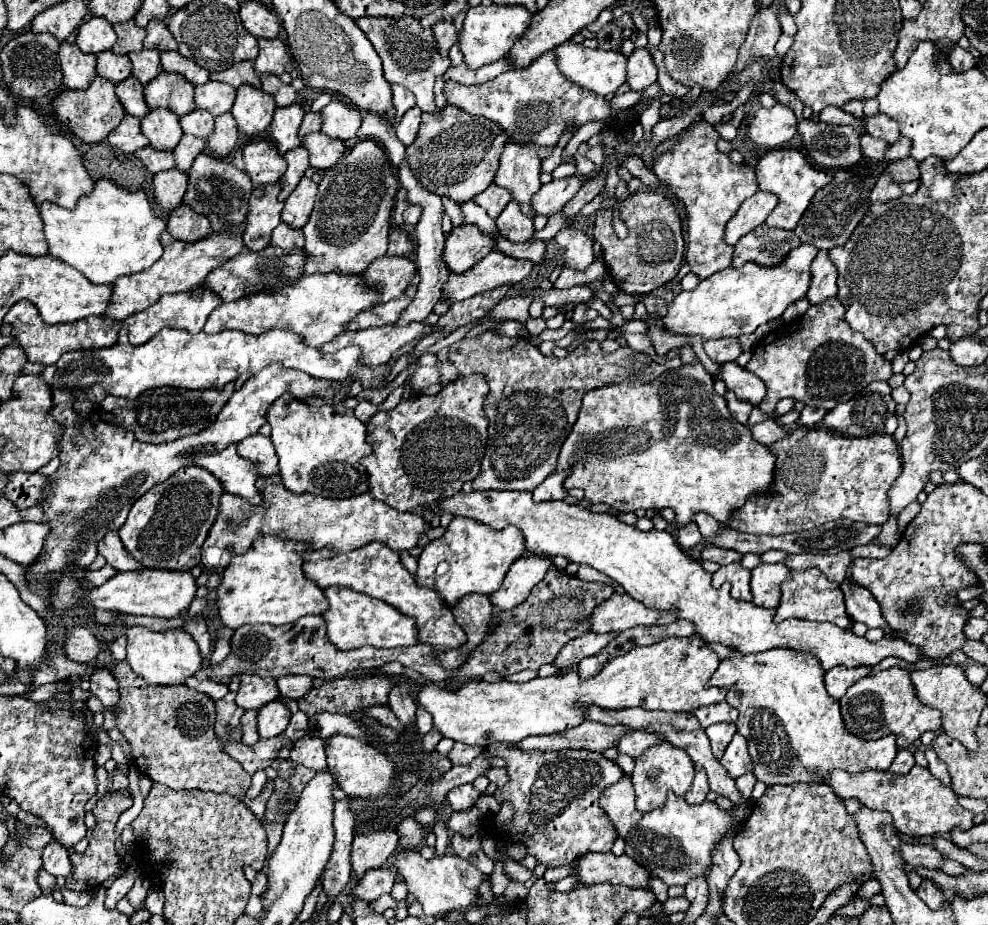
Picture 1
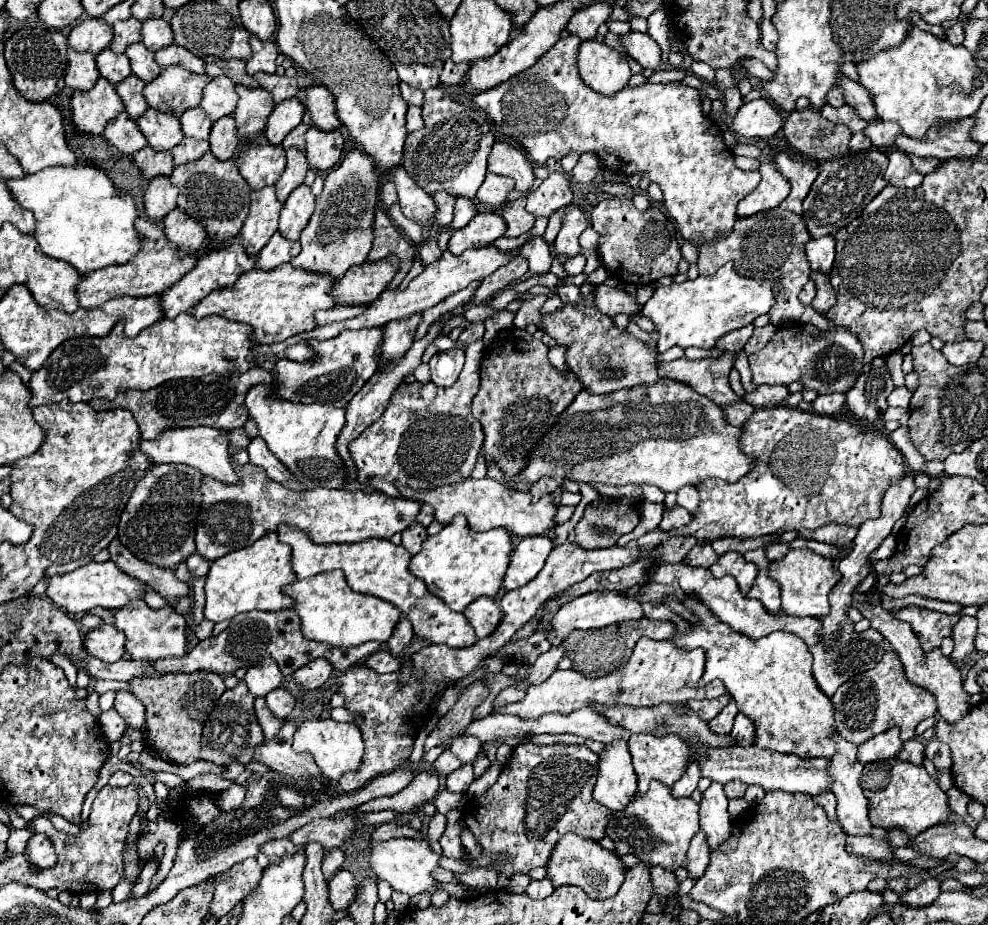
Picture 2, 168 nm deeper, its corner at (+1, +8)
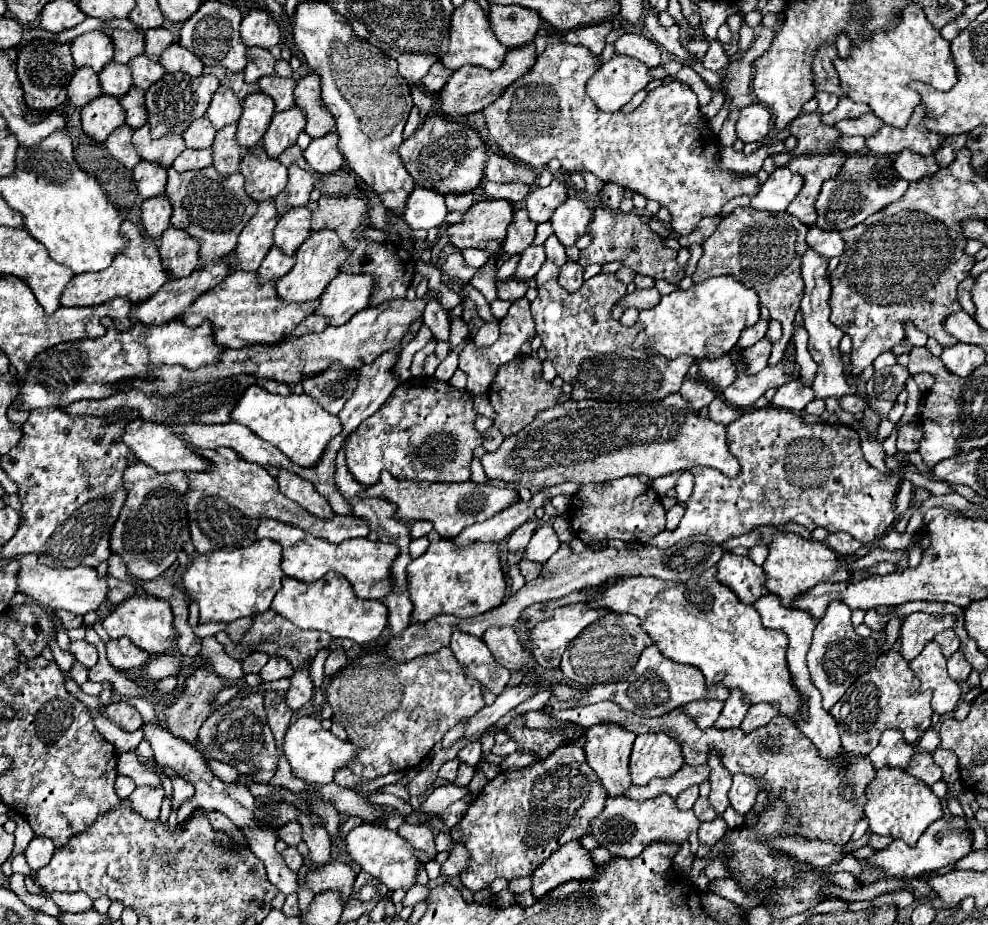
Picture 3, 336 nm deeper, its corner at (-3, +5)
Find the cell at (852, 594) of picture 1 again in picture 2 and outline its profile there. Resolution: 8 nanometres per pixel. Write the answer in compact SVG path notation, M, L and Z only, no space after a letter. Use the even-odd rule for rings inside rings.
M852 603L872 625L872 629L876 629L878 633L882 633L882 637L886 641L890 641L890 645L896 649L896 653L900 655L900 661L904 663L904 669L906 669L906 677L918 685L918 687L924 687L928 689L934 697L936 697L936 703L938 703L938 713L948 721L948 723L954 723L958 719L962 719L968 711L970 711L970 705L968 705L968 693L962 689L962 675L960 675L960 669L948 659L942 655L940 649L932 649L928 653L924 653L920 649L920 641L918 637L912 633L910 625L896 619L894 615L890 615L888 611L884 611L880 605L870 605L870 603Z

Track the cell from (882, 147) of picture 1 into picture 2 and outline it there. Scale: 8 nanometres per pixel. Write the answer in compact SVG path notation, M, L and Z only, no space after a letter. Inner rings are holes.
M856 133L856 135L850 137L848 147L850 147L852 151L868 151L868 149L872 149L872 143L868 141L868 137L866 137L864 133Z

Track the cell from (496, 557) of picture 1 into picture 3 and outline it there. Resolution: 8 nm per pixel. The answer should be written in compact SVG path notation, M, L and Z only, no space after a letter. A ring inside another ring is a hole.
M440 538L432 542L426 554L408 564L408 592L414 604L412 622L426 622L438 614L452 614L458 618L470 618L482 614L494 606L500 606L506 594L506 578L500 564L498 542L476 542L476 544L452 544L452 538Z

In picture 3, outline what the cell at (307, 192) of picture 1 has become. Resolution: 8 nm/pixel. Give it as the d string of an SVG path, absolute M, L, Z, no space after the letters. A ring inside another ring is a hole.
M308 206L292 208L284 212L274 228L274 246L284 254L294 254L296 248L310 236L312 228L312 210Z

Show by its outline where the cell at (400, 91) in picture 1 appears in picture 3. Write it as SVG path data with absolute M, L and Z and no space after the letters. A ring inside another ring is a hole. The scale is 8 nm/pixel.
M412 86L412 100L414 100L414 104L420 108L420 116L422 116L422 120L424 120L426 114L430 112L432 96L430 96L422 86Z

